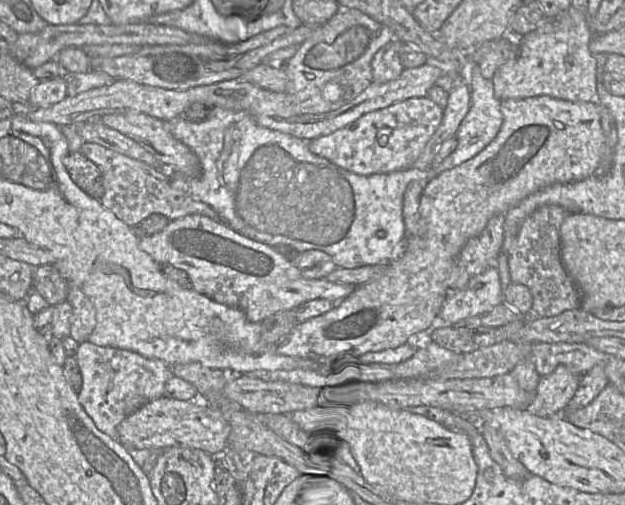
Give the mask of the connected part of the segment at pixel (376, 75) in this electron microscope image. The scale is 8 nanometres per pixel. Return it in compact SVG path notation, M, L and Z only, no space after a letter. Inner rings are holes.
M395 38L375 54L371 64L373 82L386 83L400 76L404 69L400 59L402 43Z

